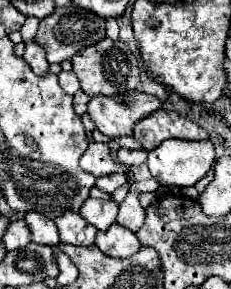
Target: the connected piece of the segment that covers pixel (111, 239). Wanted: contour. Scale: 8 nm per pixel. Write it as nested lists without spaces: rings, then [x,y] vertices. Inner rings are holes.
[[[113,224],[107,232],[99,232],[95,244],[105,256],[111,258],[129,258],[141,248],[137,236],[119,224]]]

